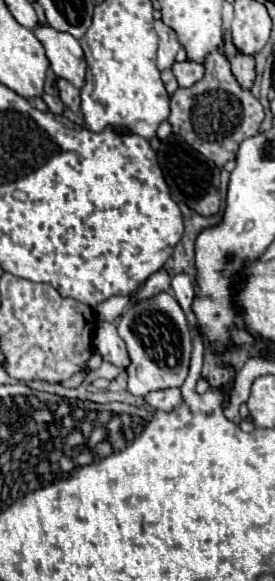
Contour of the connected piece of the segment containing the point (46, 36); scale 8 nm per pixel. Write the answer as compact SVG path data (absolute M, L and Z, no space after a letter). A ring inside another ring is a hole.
M42 22L34 26L34 36L42 42L52 72L60 78L70 80L76 88L84 86L84 52L76 38Z

